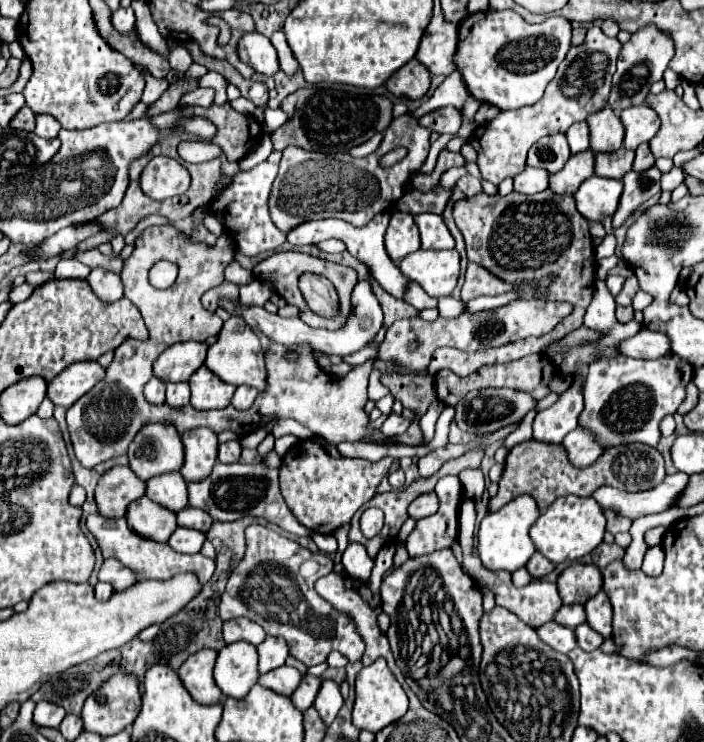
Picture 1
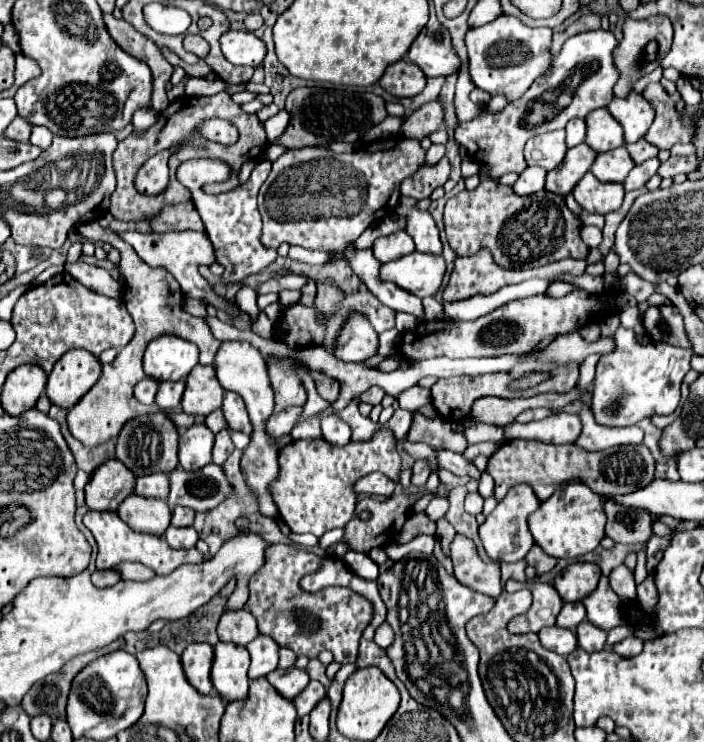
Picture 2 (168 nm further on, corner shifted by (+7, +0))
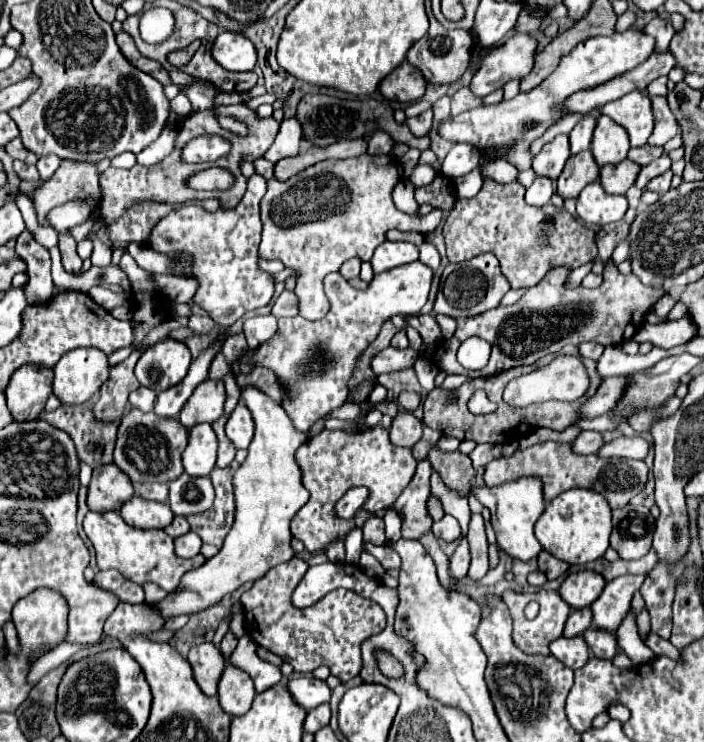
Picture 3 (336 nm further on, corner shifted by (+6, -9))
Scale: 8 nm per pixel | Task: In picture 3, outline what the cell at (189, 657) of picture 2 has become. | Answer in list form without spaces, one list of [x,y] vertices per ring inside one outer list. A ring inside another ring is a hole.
[[[212,642],[198,644],[190,650],[188,662],[194,670],[194,678],[200,690],[206,696],[216,696],[218,680],[226,668],[226,658],[222,656],[222,652]]]

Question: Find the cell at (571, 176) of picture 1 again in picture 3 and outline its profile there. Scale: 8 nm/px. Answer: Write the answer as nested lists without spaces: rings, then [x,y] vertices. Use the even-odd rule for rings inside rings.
[[[584,150],[582,154],[574,154],[568,158],[562,174],[558,176],[558,194],[562,198],[576,198],[584,186],[596,182],[600,168],[596,166],[592,152]]]

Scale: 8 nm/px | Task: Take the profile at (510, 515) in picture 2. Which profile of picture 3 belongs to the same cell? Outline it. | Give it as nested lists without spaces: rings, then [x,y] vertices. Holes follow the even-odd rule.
[[[520,478],[514,482],[504,482],[502,486],[494,488],[474,488],[474,496],[490,510],[492,514],[492,528],[496,532],[498,544],[504,552],[518,560],[536,558],[542,550],[540,542],[534,536],[534,524],[544,512],[544,494],[542,494],[542,480],[540,478]]]

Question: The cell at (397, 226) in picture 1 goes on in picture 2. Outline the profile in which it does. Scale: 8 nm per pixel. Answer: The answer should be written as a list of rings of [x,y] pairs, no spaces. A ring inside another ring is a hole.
[[[395,231],[395,233],[387,235],[387,237],[379,237],[373,243],[373,253],[381,263],[401,259],[403,255],[409,255],[413,251],[415,251],[415,243],[405,231]]]

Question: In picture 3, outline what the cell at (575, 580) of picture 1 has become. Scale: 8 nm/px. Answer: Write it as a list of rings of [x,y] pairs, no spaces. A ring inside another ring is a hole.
[[[580,570],[570,574],[562,586],[560,586],[560,596],[564,602],[568,602],[574,610],[590,606],[604,590],[606,580],[594,572],[594,570]]]

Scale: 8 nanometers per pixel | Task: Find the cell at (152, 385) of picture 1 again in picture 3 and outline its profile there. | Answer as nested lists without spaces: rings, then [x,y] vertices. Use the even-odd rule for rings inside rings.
[[[140,386],[138,390],[134,390],[128,396],[128,402],[132,408],[138,408],[142,412],[150,412],[154,408],[154,400],[156,400],[156,392],[154,390],[146,390],[144,386]]]

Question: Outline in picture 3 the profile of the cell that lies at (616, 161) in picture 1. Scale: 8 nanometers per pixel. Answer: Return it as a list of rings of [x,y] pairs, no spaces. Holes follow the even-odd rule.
[[[624,160],[620,164],[606,164],[600,168],[600,182],[610,194],[626,194],[626,190],[636,182],[640,166],[632,160]]]

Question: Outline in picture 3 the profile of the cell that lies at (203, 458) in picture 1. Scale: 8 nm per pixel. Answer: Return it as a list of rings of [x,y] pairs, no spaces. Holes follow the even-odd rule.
[[[210,424],[190,428],[190,440],[182,454],[184,470],[190,476],[208,476],[216,466],[216,434]]]

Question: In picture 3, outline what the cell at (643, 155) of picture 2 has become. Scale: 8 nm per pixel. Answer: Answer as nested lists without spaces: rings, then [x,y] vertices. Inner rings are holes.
[[[646,144],[646,146],[640,146],[640,148],[630,148],[628,158],[634,160],[636,164],[640,164],[640,166],[646,166],[652,160],[656,160],[658,156],[662,156],[662,152],[664,152],[662,146],[650,146],[650,144]]]

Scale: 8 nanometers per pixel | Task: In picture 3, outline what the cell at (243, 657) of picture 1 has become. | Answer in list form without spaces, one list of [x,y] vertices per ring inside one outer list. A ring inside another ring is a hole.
[[[226,664],[226,670],[218,682],[218,698],[222,710],[232,718],[242,716],[250,710],[254,696],[256,690],[254,684],[250,682],[250,676],[244,670]]]

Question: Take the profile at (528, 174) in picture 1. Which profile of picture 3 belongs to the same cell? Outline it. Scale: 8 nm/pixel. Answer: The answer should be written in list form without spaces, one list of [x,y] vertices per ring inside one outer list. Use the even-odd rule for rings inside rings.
[[[536,176],[534,184],[526,190],[526,202],[532,206],[546,206],[554,194],[554,186],[550,178]]]

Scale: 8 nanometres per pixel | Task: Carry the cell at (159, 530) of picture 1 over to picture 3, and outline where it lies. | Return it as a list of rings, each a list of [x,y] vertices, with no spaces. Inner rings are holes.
[[[132,496],[120,510],[126,524],[136,528],[166,528],[174,514],[166,502],[146,502],[138,496]]]

